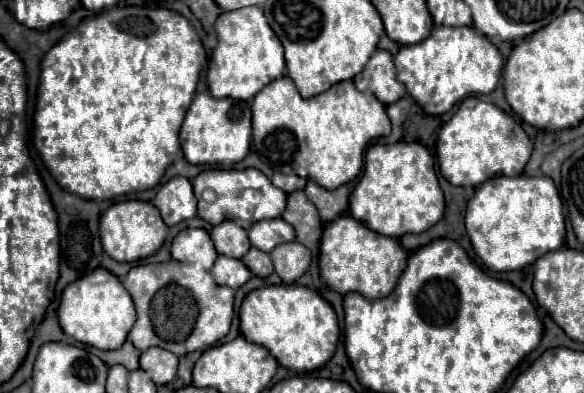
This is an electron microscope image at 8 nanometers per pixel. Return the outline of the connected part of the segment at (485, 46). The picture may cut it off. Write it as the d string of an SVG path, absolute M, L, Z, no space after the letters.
M435 27L433 33L415 45L401 47L395 57L397 79L429 115L449 111L467 95L491 93L501 77L503 57L497 47L473 27Z

